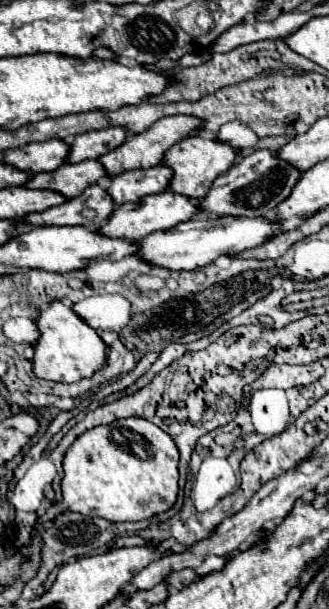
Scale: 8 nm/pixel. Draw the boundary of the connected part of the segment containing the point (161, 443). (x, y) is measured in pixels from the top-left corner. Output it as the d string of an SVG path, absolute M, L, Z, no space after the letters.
M123 418L111 424L95 426L83 432L65 452L63 470L65 476L61 480L61 502L53 504L55 512L79 512L85 516L99 516L111 522L137 522L151 518L155 514L167 512L177 500L177 462L179 450L169 434L165 434L159 426L145 418Z

